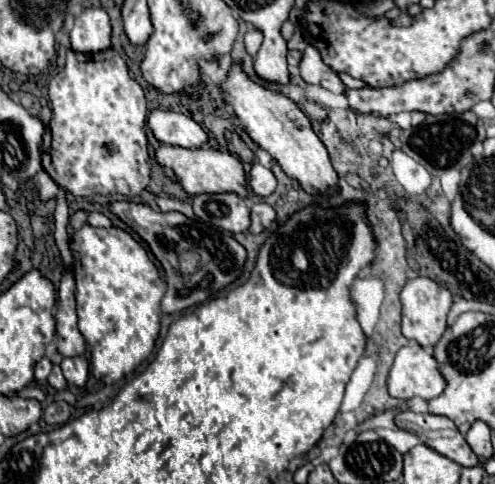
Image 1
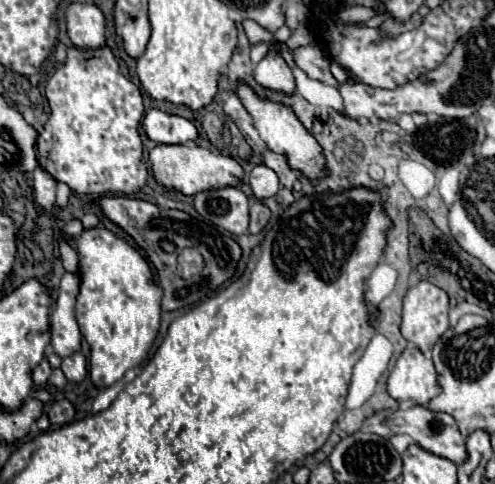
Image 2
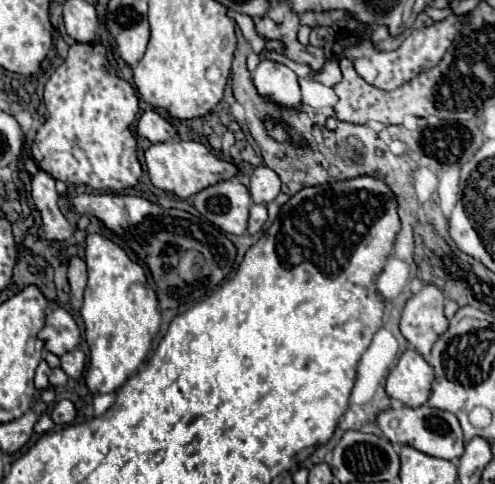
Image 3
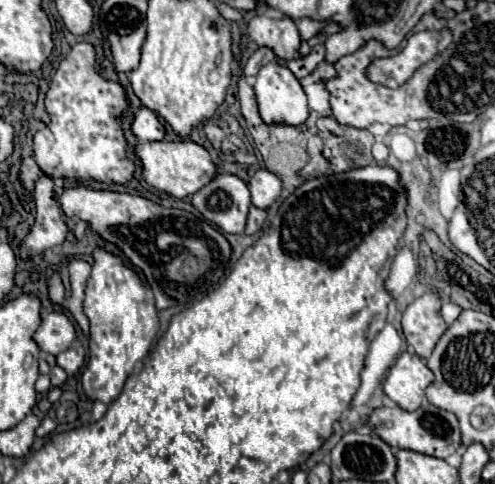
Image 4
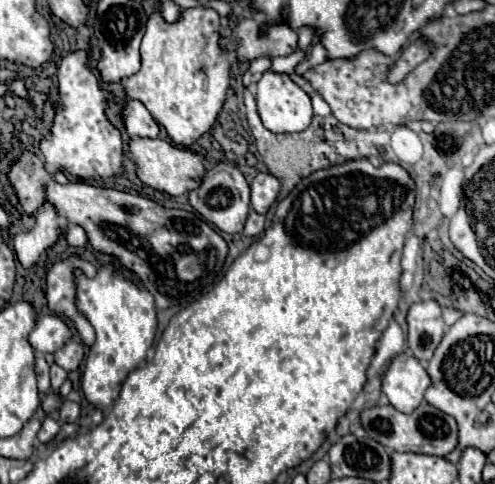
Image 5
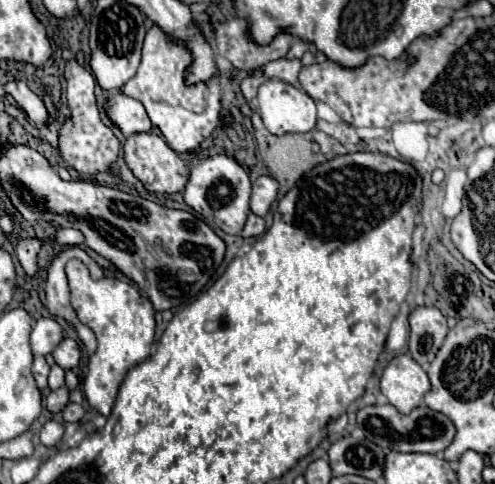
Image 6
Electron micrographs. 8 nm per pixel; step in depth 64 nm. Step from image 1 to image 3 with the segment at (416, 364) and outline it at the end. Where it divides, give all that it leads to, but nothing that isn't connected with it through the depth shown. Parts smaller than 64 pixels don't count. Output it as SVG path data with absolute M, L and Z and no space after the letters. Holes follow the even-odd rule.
M408 348L386 378L386 394L410 408L418 408L428 400L432 380L432 366L416 350Z

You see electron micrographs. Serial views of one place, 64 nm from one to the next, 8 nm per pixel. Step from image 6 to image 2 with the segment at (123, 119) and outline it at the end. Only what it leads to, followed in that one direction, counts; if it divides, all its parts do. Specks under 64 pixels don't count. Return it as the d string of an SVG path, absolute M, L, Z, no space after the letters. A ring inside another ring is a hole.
M160 110L146 112L142 120L142 130L150 140L162 142L162 144L186 144L198 138L196 126L190 120L182 116L172 116Z

